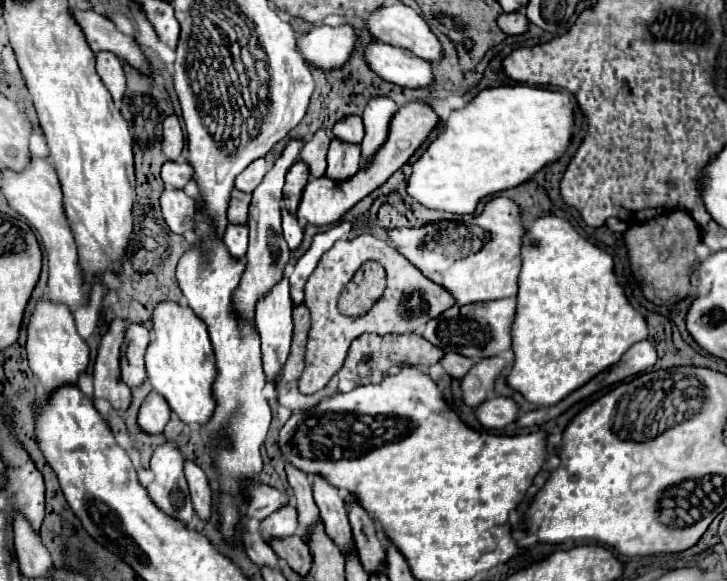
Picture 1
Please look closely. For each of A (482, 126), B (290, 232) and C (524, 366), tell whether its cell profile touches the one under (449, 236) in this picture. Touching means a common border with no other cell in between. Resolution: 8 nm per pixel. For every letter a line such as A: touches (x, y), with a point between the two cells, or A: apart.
A: touches (473, 213)
B: apart
C: touches (521, 260)

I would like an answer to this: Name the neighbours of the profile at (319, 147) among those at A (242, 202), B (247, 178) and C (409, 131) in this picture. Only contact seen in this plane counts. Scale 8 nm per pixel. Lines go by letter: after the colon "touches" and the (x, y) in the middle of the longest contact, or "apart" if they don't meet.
A: apart
B: apart
C: touches (318, 177)

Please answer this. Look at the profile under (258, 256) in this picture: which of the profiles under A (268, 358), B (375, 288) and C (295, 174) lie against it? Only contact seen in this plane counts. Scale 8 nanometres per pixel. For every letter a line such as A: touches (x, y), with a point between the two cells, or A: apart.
A: touches (261, 299)
B: apart
C: touches (284, 184)

